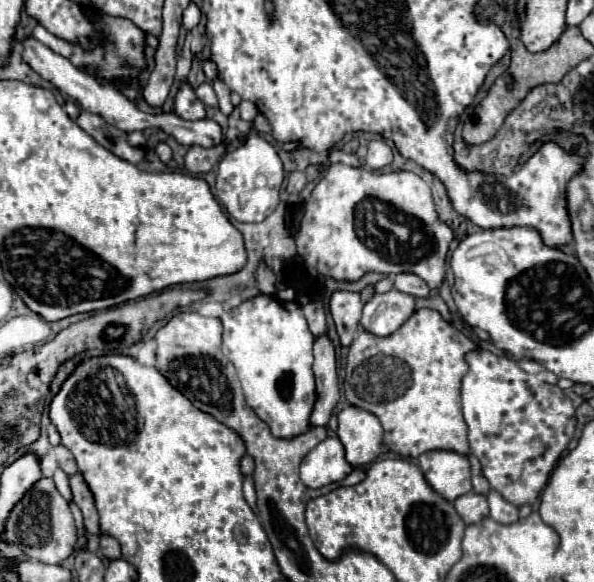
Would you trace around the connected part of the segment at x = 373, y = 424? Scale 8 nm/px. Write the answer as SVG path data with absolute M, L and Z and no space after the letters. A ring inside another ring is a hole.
M349 406L339 414L339 440L351 466L367 466L377 460L383 444L381 422L361 408Z

